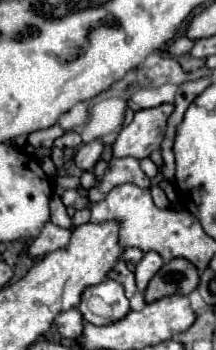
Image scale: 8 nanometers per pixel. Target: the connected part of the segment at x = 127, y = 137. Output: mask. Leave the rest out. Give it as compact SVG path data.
M162 104L158 108L136 112L134 120L120 130L112 146L112 154L116 158L126 158L126 156L132 156L136 160L148 158L154 150L160 148L166 122L172 110L174 110L172 104Z

